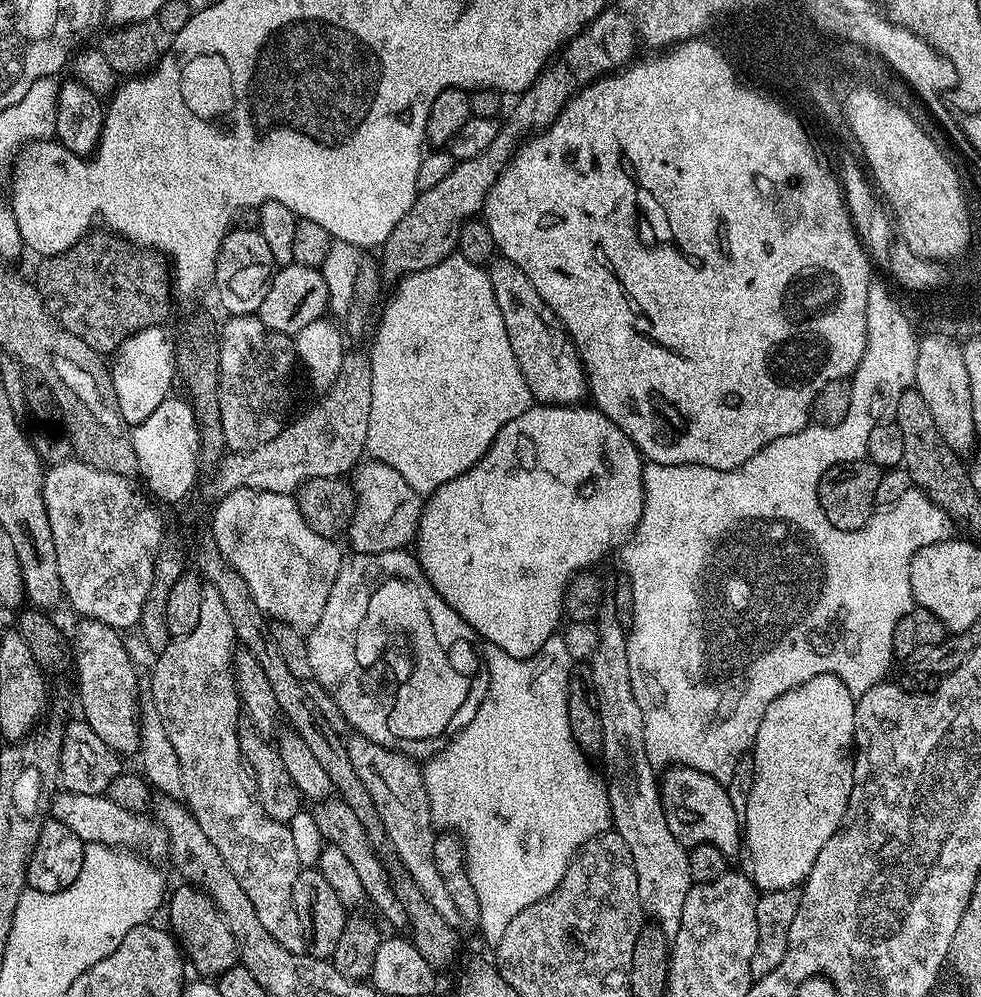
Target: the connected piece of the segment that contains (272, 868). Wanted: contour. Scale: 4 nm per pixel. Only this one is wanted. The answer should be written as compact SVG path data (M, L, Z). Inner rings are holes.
M211 586L204 587L202 590L202 603L199 608L198 622L195 624L194 630L190 630L190 634L169 640L166 650L155 657L156 665L152 668L151 703L158 710L158 714L162 718L162 726L166 726L166 738L170 738L171 744L174 745L174 750L178 753L178 766L182 766L182 786L184 787L182 798L186 803L188 811L196 819L198 826L202 826L202 831L206 833L206 838L210 838L210 842L214 842L214 846L218 846L218 854L222 854L226 866L230 866L234 878L238 878L238 883L242 885L242 890L246 890L246 894L250 897L250 902L254 902L254 911L258 913L258 918L262 921L262 926L266 926L266 930L270 930L270 934L274 934L274 938L279 944L286 946L286 950L304 952L306 948L304 927L298 918L298 910L292 897L294 894L294 878L298 878L302 867L300 852L296 849L296 840L292 837L291 827L288 824L279 824L278 821L266 814L266 810L262 810L259 800L256 799L256 779L253 778L252 769L244 761L244 755L238 746L238 734L236 731L242 722L242 705L240 696L236 692L236 677L232 675L232 658L237 648L238 641L234 634L234 625L230 622L230 614L226 610L226 605L222 603L222 594L218 594L218 590Z

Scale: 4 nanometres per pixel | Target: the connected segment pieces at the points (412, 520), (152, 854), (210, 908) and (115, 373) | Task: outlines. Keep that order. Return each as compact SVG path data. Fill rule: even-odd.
M365 459L350 476L350 487L356 495L356 509L346 529L349 549L362 554L382 554L407 549L416 539L422 507L421 493L415 492L391 466L379 460Z
M64 790L53 799L50 809L51 819L62 822L62 826L70 826L74 834L85 844L105 844L121 850L135 850L139 855L153 861L163 861L168 854L168 835L160 829L155 819L130 810L122 810L122 806L110 802L108 795L74 794Z
M187 882L177 883L177 888L171 889L166 900L166 912L168 908L168 924L173 936L176 937L187 963L197 968L199 975L204 978L218 978L226 970L230 970L239 961L238 942L234 942L234 934L230 934L230 926L226 926L224 916L216 908L216 904L200 888Z
M164 326L143 328L133 336L128 336L117 347L110 360L112 389L116 395L116 405L128 425L146 422L164 400L169 399L172 379L177 379L176 345L173 337L168 337ZM112 360L112 364L111 364Z

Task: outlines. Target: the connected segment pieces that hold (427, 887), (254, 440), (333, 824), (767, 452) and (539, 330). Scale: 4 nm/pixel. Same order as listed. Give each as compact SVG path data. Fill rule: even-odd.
M352 734L352 737L347 737L346 743L354 774L358 774L358 778L362 778L362 786L370 790L370 798L378 810L378 818L382 818L382 826L388 835L395 859L400 859L397 860L399 867L408 873L418 890L422 890L430 906L434 906L434 910L442 914L447 924L459 925L461 918L458 906L454 906L450 890L446 890L446 882L442 874L438 874L434 858L434 842L438 829L432 822L430 798L426 794L421 765L411 756L374 742L370 736Z
M253 314L250 316L233 316L227 317L221 328L218 328L218 362L220 363L220 413L222 414L222 434L224 435L224 446L230 452L245 452L246 450L255 450L257 446L263 446L264 443L270 442L270 438L274 438L276 433L284 427L288 412L288 399L291 398L292 392L288 389L288 383L292 380L292 371L298 368L298 357L296 355L296 345L293 337L270 330L260 320L259 315Z
M328 798L321 801L314 810L314 822L317 830L331 847L341 850L350 861L350 866L357 871L358 878L361 879L365 897L367 901L376 906L381 916L394 928L394 930L405 929L408 925L408 915L405 906L393 890L391 873L385 868L385 861L375 849L365 832L365 827L358 819L358 814L350 809L348 803L342 798Z
M858 400L856 404L850 404L849 413L843 418L842 422L835 427L822 427L820 425L810 424L798 434L786 435L784 438L774 438L774 442L770 442L762 450L758 450L758 454L754 454L741 468L734 470L714 470L713 468L703 468L697 464L654 464L651 462L645 463L644 473L642 474L642 482L644 483L644 505L642 506L642 514L638 526L632 531L626 543L623 545L622 553L624 552L624 568L628 571L628 584L632 587L632 625L628 624L626 628L626 666L630 668L630 690L634 692L634 698L640 703L640 710L644 715L644 746L648 761L653 766L683 766L693 768L702 774L710 774L714 779L721 782L726 782L734 774L734 768L738 760L749 751L752 743L756 741L758 734L758 726L762 722L762 714L766 714L766 706L770 706L770 702L774 702L774 698L778 698L782 694L786 694L792 688L802 686L806 682L810 682L810 678L821 676L822 674L830 674L836 676L846 686L846 690L850 690L850 694L859 698L862 694L866 694L866 690L870 690L875 684L881 683L885 679L884 676L892 668L892 660L894 661L894 653L892 650L892 639L894 638L894 626L898 626L898 618L902 618L902 614L906 614L914 607L912 599L912 591L910 590L910 562L912 556L918 550L922 550L931 544L937 544L943 540L953 539L954 522L950 517L938 507L925 492L913 486L910 490L906 490L906 494L902 494L902 498L898 498L898 502L894 506L877 511L866 522L864 528L859 528L853 532L843 532L838 530L836 526L831 525L830 520L826 519L822 511L821 503L818 502L817 488L820 485L821 478L829 468L835 465L852 464L854 461L864 460L868 451L866 444L869 441L869 436L864 436L864 428L860 428L860 408L858 408Z
M496 258L487 265L486 271L490 286L494 288L498 310L502 310L502 322L506 322L506 334L510 334L514 358L518 358L518 370L522 370L522 378L526 378L526 386L530 386L533 401L538 404L579 405L583 401L580 399L583 396L585 399L588 392L588 378L564 323L544 301L542 294L538 294L530 278L514 266L514 262Z

